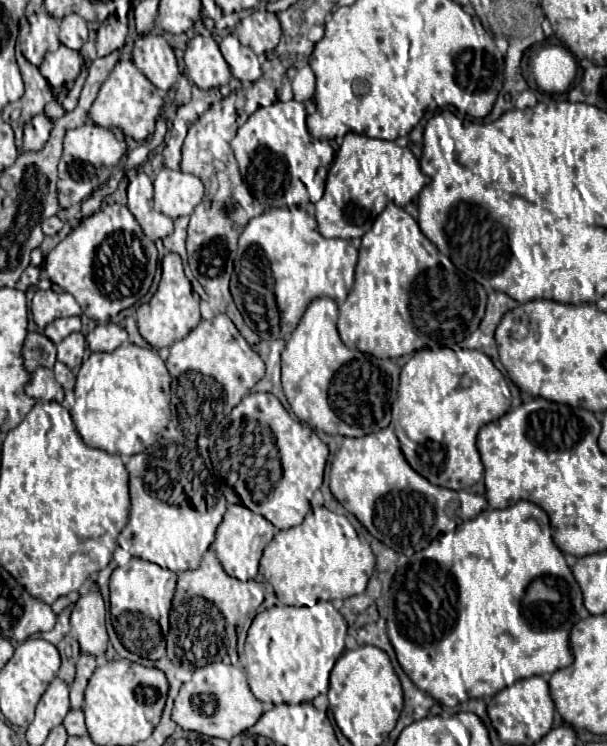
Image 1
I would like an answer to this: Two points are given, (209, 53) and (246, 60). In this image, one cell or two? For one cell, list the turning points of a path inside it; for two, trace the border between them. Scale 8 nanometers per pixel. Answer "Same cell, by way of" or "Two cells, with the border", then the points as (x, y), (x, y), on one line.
Two cells, with the border (219, 40), (219, 50), (221, 50), (221, 54), (223, 55), (223, 58), (225, 58), (225, 62), (227, 62), (227, 64), (229, 65), (233, 81)

